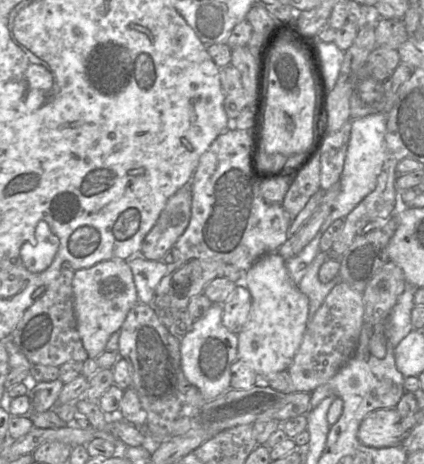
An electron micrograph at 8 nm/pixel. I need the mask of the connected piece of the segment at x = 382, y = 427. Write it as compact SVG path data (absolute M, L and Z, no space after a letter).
M395 408L368 413L358 429L359 441L372 448L384 448L401 443L401 420Z

